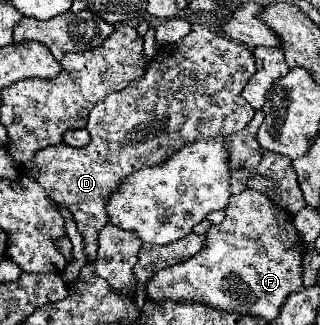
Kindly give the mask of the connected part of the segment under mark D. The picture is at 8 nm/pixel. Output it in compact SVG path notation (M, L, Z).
M194 23L192 33L188 33L184 39L180 39L172 47L158 49L158 55L152 59L142 79L136 79L122 91L116 91L96 103L96 107L90 111L86 127L92 137L86 147L72 149L66 143L44 147L42 151L38 151L38 155L34 155L34 161L26 163L24 173L44 187L58 211L62 207L70 211L84 239L84 253L88 261L94 261L98 255L98 231L108 223L106 205L110 201L110 195L118 189L118 185L122 185L122 179L134 175L140 169L164 163L166 159L170 159L170 155L186 147L186 143L196 143L198 139L210 137L230 137L232 133L238 133L240 127L246 127L250 123L250 119L254 117L254 107L250 107L250 103L246 103L240 93L254 71L256 59L246 45L220 37L208 27Z

